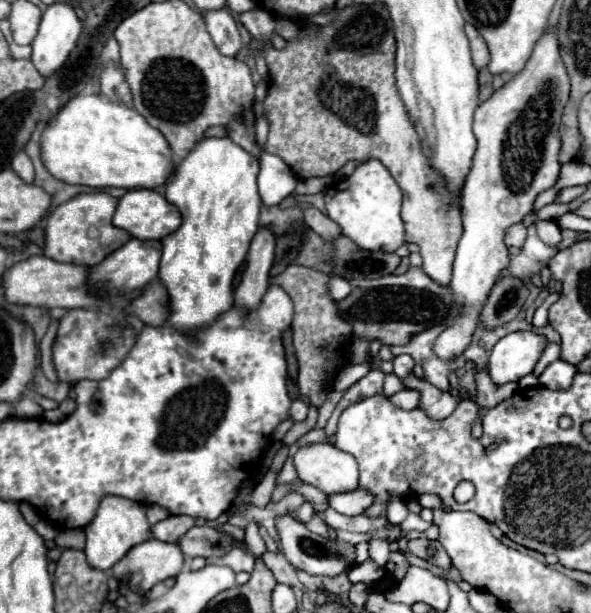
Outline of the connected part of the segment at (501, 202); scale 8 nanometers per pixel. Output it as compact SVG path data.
M546 31L536 43L526 67L510 83L500 87L500 91L494 91L488 101L480 103L474 113L478 147L462 189L464 233L458 243L454 277L450 281L458 315L436 339L436 355L440 359L454 359L470 345L490 289L508 267L508 249L504 245L506 227L520 223L532 211L538 193L554 187L558 181L560 139L556 127L560 125L568 93L570 81L558 53L556 31Z

